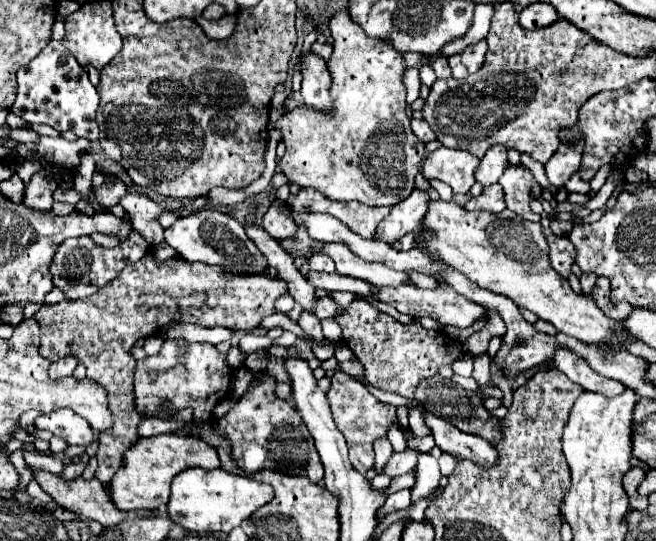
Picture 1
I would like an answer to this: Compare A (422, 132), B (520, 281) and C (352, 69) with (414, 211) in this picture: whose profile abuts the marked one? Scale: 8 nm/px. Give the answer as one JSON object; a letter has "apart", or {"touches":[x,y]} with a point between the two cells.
{"A":"apart","B":{"touches":[424,215]},"C":{"touches":[402,200]}}

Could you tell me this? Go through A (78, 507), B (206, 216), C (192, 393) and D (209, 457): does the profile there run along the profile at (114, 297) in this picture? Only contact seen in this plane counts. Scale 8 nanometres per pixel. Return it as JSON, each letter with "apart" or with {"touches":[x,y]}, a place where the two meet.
{"A":{"touches":[100,481]},"B":{"touches":[219,265]},"C":{"touches":[133,392]},"D":{"touches":[122,460]}}

